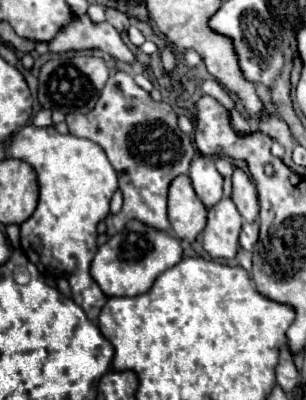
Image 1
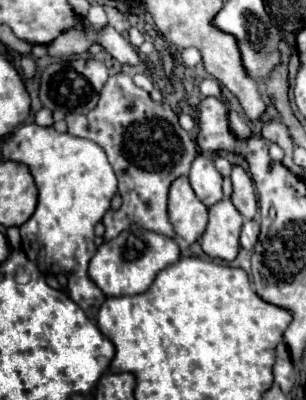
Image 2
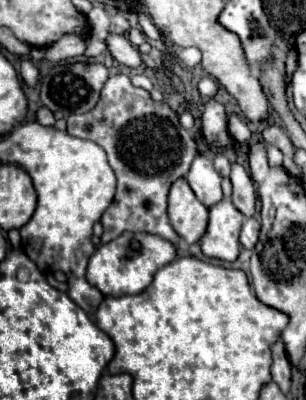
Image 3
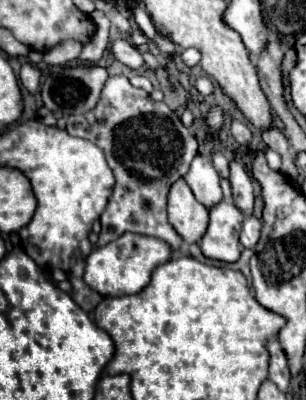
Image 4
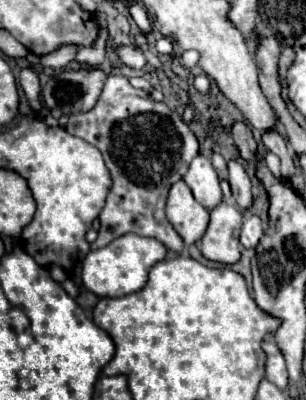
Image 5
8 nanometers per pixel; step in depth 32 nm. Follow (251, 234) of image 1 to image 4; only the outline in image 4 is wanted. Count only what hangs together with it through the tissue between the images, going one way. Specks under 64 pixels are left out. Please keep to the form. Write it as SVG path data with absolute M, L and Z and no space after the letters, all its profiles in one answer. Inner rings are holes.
M246 216L242 232L240 232L240 242L244 248L254 248L260 240L262 234L262 220L258 220L256 216Z

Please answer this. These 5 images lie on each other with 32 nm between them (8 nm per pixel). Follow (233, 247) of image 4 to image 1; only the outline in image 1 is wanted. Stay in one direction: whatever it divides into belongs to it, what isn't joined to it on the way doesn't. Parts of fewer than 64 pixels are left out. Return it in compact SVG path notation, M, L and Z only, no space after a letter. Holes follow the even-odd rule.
M222 198L208 208L208 224L202 232L202 246L212 258L234 258L238 252L238 236L242 216L230 198Z

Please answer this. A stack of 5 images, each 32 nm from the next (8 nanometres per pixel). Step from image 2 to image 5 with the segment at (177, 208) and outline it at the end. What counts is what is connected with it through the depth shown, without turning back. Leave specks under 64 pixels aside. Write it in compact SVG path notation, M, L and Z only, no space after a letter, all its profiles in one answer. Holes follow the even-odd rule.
M184 180L170 188L166 216L188 246L196 244L208 228L208 210L196 202Z

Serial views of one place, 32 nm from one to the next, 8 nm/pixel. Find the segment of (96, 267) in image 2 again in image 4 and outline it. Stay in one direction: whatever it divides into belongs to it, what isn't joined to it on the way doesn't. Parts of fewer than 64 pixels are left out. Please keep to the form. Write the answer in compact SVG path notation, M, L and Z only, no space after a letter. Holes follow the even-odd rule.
M126 232L124 236L112 240L104 248L96 248L88 254L86 268L84 268L84 282L92 290L96 290L100 296L136 294L148 284L150 272L158 264L166 262L170 258L170 254L172 254L172 250L162 240L156 240L152 236L140 236L140 234Z

